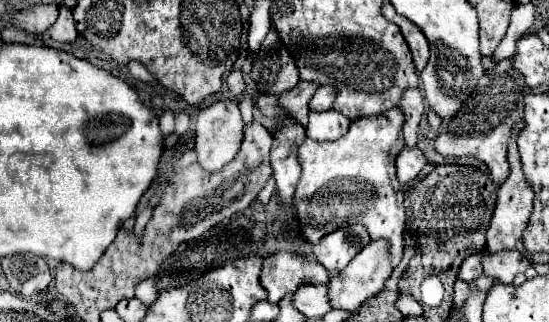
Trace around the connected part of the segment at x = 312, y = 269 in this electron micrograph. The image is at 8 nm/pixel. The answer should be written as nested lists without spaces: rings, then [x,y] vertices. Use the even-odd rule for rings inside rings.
[[[278,251],[264,261],[260,281],[268,291],[268,301],[278,303],[284,295],[296,293],[304,283],[326,285],[330,273],[314,259],[296,251]]]

